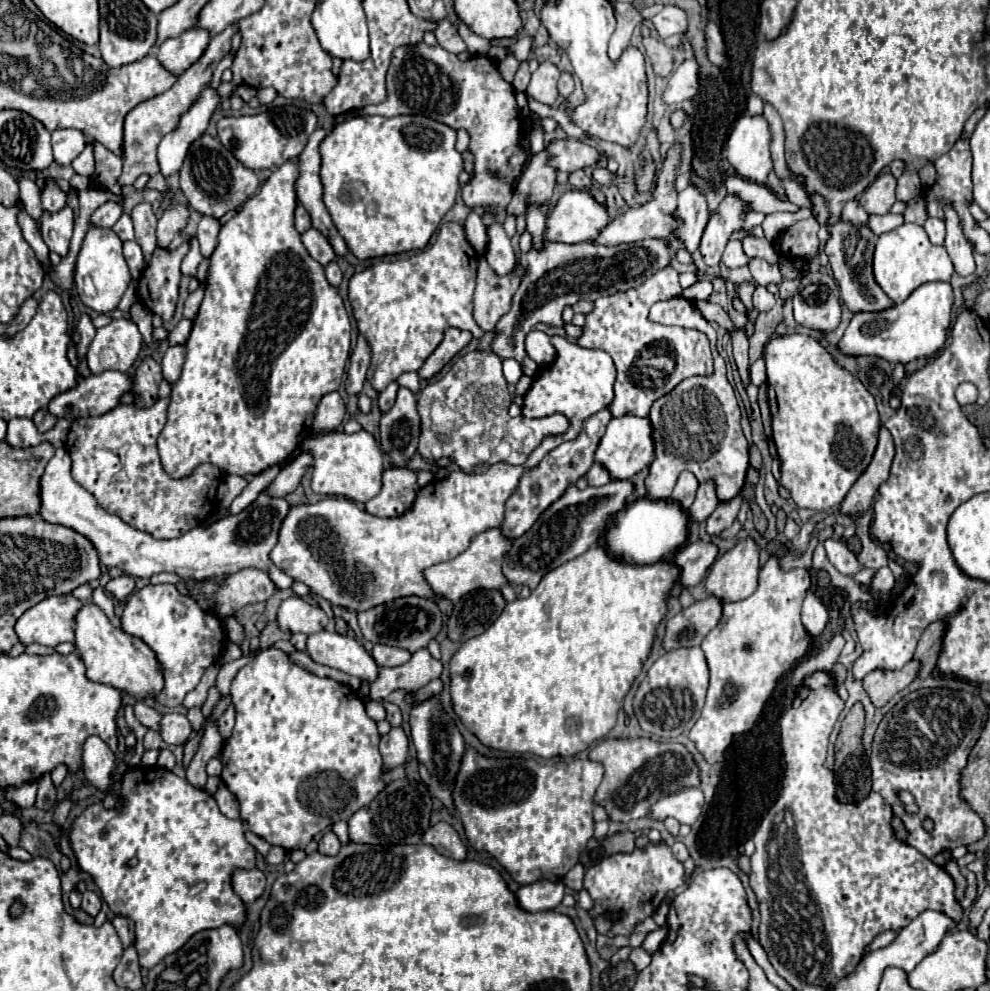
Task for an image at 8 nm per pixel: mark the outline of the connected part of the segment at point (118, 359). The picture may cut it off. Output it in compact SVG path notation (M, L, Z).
M115 319L109 325L97 329L93 343L89 345L87 361L91 373L103 373L107 367L103 363L103 351L113 351L113 367L115 371L127 373L135 363L141 351L141 333L131 319Z

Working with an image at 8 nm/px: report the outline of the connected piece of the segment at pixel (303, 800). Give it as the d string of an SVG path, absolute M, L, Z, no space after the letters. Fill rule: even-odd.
M271 647L259 651L251 663L239 669L231 683L231 701L237 719L231 737L219 753L219 761L223 763L221 779L239 801L239 819L269 845L279 845L285 851L305 849L317 833L337 821L347 821L383 791L379 731L375 721L365 713L365 703L351 687L307 673L291 663L287 653Z

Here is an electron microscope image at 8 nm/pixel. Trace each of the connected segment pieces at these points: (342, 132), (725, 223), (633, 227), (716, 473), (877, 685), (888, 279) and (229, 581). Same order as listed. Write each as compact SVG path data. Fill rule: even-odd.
M355 115L337 123L321 141L321 183L323 203L331 219L345 239L349 251L357 259L371 259L383 255L397 255L405 251L423 249L445 213L455 205L461 189L459 173L463 169L461 153L455 149L457 131L423 115ZM325 191L357 191L357 193L325 193Z
M725 197L719 205L717 213L709 219L699 251L707 267L715 267L721 261L721 253L727 245L727 237L735 229L751 229L753 225L761 225L766 215L760 212L747 211L743 215L745 205L735 197Z
M673 147L667 155L667 159L663 161L663 167L657 175L657 183L655 183L655 191L653 191L653 199L637 209L629 209L627 213L623 215L617 215L615 219L609 221L609 225L605 225L605 229L601 229L601 233L593 239L595 245L623 245L623 243L635 243L635 241L643 241L643 239L649 239L649 237L661 237L661 239L673 239L671 237L671 229L677 225L677 221L671 219L669 211L673 211L677 207L677 193L673 189L673 179L675 179L675 173L679 169L679 163L681 163L681 149L679 147Z
M715 339L709 341L715 373L711 377L689 377L651 405L649 421L653 425L655 459L651 461L649 477L645 479L647 495L651 495L651 499L669 499L681 471L691 471L699 483L713 481L719 501L733 499L745 485L749 443L741 431L741 411L725 375L725 361L715 349Z
M909 661L899 671L873 671L863 679L863 689L867 691L875 707L883 707L893 695L905 689L919 673L919 663Z
M903 223L889 233L879 235L873 257L873 273L881 289L895 301L905 301L919 285L929 281L949 281L953 271L953 263L945 251L945 247L931 245L923 227L913 223Z
M241 569L221 581L217 587L215 613L221 619L227 619L249 603L267 601L273 595L273 589L275 585L265 571Z

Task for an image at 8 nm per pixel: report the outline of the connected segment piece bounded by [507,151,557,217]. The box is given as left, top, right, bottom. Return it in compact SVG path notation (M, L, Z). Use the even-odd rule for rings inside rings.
M549 151L533 155L517 181L513 199L507 205L507 215L525 215L527 205L541 207L547 203L553 195L555 173L557 171L549 165Z

